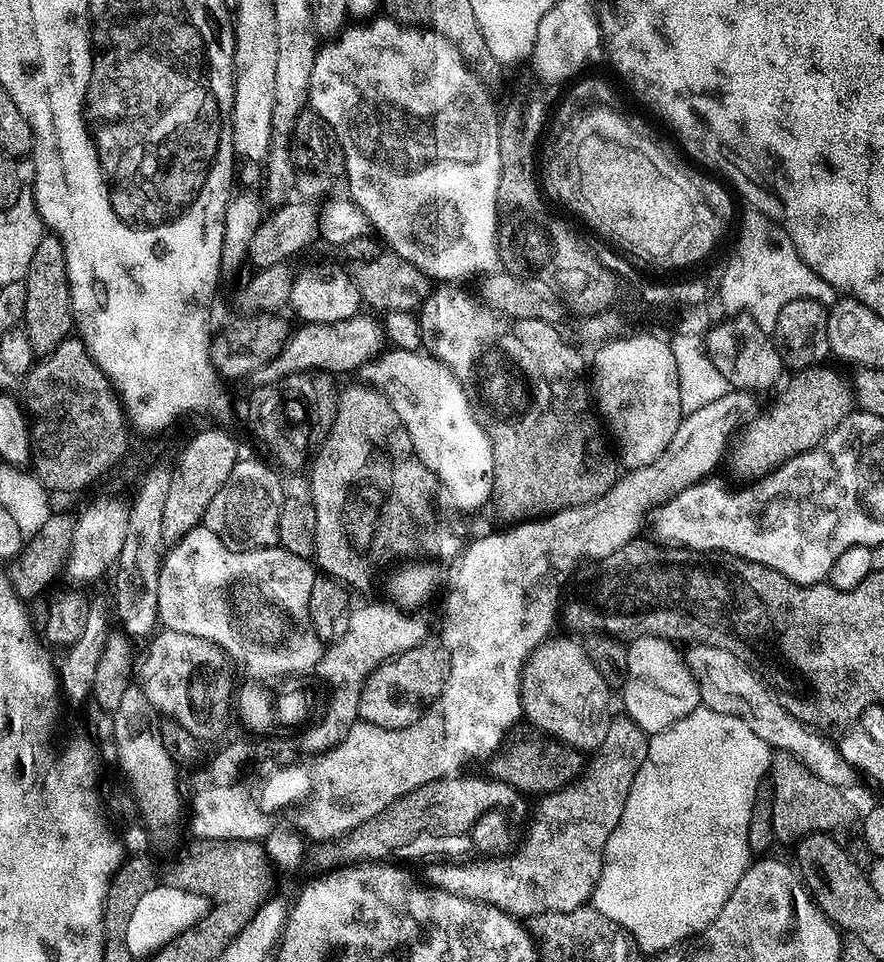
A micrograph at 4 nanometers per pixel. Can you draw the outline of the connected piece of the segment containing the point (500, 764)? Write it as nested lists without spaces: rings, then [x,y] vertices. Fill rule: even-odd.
[[[524,722],[511,733],[506,749],[491,761],[491,764],[493,763],[491,775],[495,779],[506,782],[521,794],[559,792],[564,785],[571,784],[577,779],[576,763],[579,762],[580,756],[581,753],[577,749],[563,742],[549,742],[540,729]]]

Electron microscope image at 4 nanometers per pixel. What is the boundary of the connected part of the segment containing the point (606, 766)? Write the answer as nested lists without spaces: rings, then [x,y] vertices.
[[[627,716],[613,717],[609,721],[606,738],[595,751],[593,755],[595,758],[590,766],[584,770],[588,777],[588,784],[584,784],[584,788],[600,788],[604,804],[592,804],[592,812],[584,808],[584,816],[592,816],[592,820],[608,820],[608,824],[612,824],[612,816],[616,816],[617,822],[621,821],[625,806],[620,804],[620,800],[626,800],[629,796],[624,792],[624,788],[633,785],[634,776],[641,769],[642,762],[646,760],[649,739],[649,735]]]

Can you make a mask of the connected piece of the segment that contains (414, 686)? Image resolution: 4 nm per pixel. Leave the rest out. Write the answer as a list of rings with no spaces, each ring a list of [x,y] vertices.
[[[425,643],[417,647],[420,652],[406,650],[372,671],[370,678],[362,686],[360,695],[359,719],[363,723],[386,727],[387,724],[396,724],[396,720],[412,722],[412,716],[416,716],[416,704],[420,704],[420,692],[428,692],[428,688],[432,688],[432,680],[428,680],[424,672],[428,672],[428,668],[440,668],[441,659]]]

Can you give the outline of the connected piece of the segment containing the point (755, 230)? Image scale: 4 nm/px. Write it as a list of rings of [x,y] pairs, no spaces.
[[[748,210],[744,217],[743,215],[739,217],[738,228],[743,233],[743,239],[731,249],[723,280],[724,296],[719,303],[719,307],[726,310],[725,313],[747,312],[754,318],[754,322],[758,322],[758,326],[762,326],[764,332],[772,334],[776,331],[778,314],[782,314],[782,306],[787,306],[798,298],[810,298],[825,306],[836,304],[838,300],[836,289],[832,288],[830,282],[826,282],[817,272],[810,270],[810,266],[806,266],[798,250],[794,250],[794,242],[790,242],[790,234],[786,234],[781,224],[776,223],[766,214]]]

